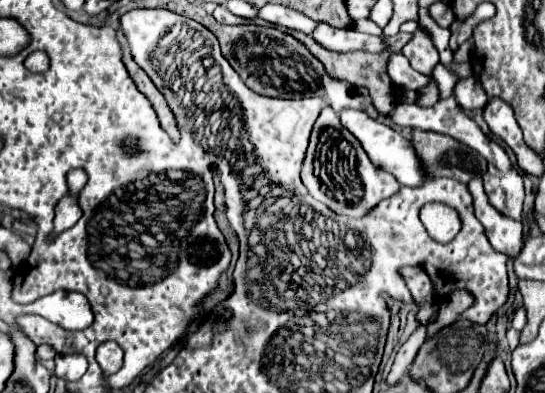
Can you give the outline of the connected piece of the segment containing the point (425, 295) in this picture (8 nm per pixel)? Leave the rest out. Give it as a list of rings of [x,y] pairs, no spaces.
[[[404,267],[404,269],[400,269],[400,275],[404,277],[404,281],[406,281],[410,293],[414,295],[414,299],[420,303],[418,305],[418,321],[422,325],[426,325],[430,315],[438,309],[438,305],[434,305],[432,283],[430,283],[426,271],[422,267]]]

